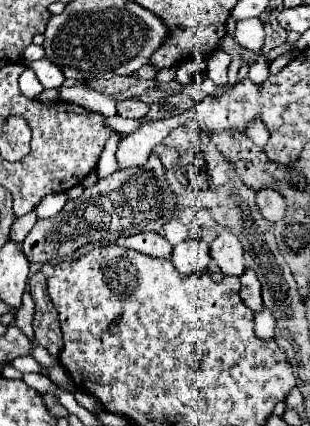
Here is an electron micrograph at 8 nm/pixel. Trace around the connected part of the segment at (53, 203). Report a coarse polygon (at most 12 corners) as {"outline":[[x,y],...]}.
{"outline":[[51,194],[37,204],[39,220],[55,216],[67,202],[67,194]]}

